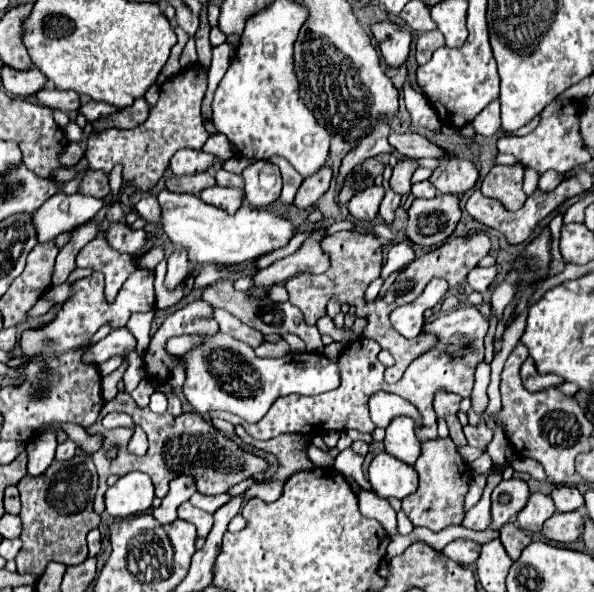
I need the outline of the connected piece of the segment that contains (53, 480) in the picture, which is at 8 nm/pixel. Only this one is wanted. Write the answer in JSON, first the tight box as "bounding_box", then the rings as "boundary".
{"bounding_box":[16,452,100,576],"boundary":[[[78,452],[68,464],[54,462],[42,476],[24,476],[18,482],[22,500],[22,552],[16,556],[20,574],[40,576],[48,562],[60,562],[66,566],[82,564],[88,556],[86,534],[98,528],[100,516],[92,510],[92,502],[98,488],[98,472],[92,458]]]}

